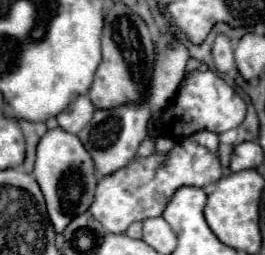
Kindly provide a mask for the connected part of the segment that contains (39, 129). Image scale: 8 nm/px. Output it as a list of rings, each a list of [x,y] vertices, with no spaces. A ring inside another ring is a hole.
[[[20,121],[20,127],[22,127],[24,139],[26,139],[26,159],[24,159],[24,163],[22,163],[20,169],[24,169],[26,173],[30,173],[32,167],[34,167],[36,145],[38,145],[40,137],[42,137],[48,129],[46,129],[46,123],[30,123],[30,121]]]

